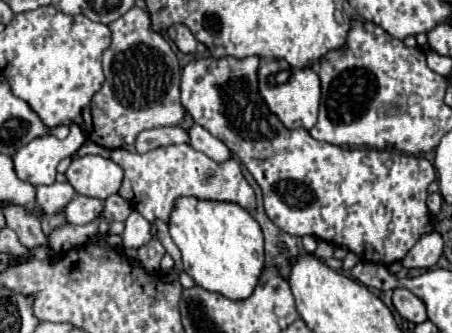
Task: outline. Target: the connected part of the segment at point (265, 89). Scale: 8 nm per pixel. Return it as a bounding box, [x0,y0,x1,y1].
[258,60,320,130]

